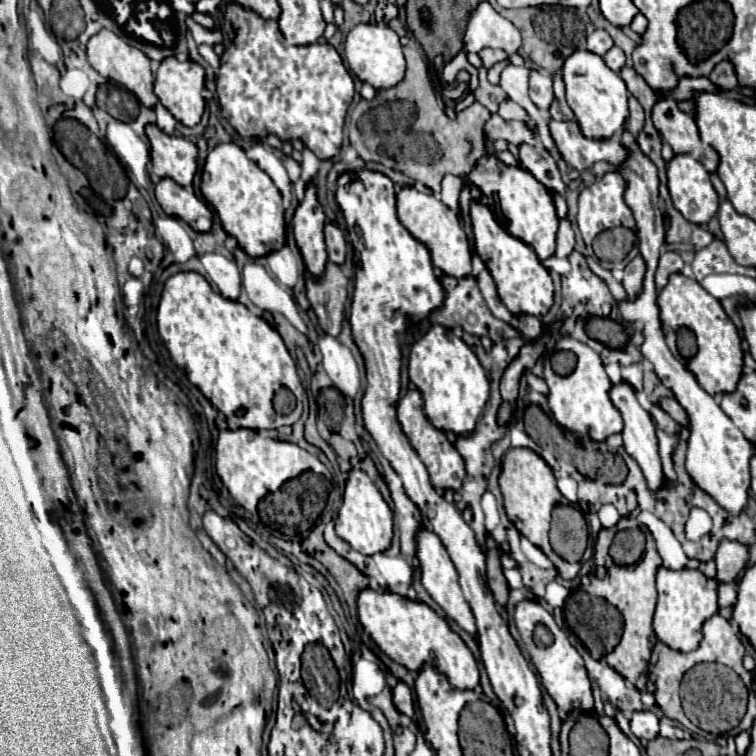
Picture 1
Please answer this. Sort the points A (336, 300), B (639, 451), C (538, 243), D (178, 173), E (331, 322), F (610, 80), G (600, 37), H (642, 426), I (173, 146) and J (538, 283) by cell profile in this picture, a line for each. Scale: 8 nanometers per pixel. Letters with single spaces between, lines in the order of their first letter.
A E
B H
C
D I
F
G
J

